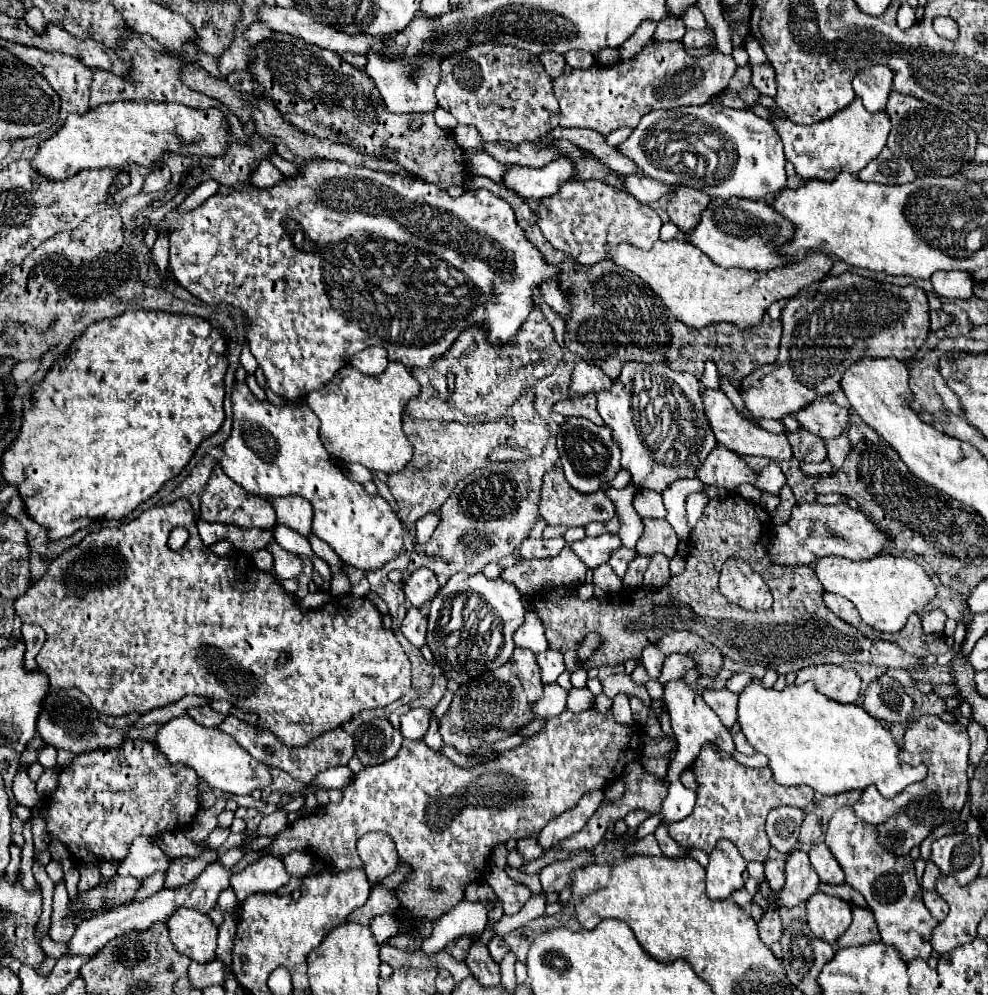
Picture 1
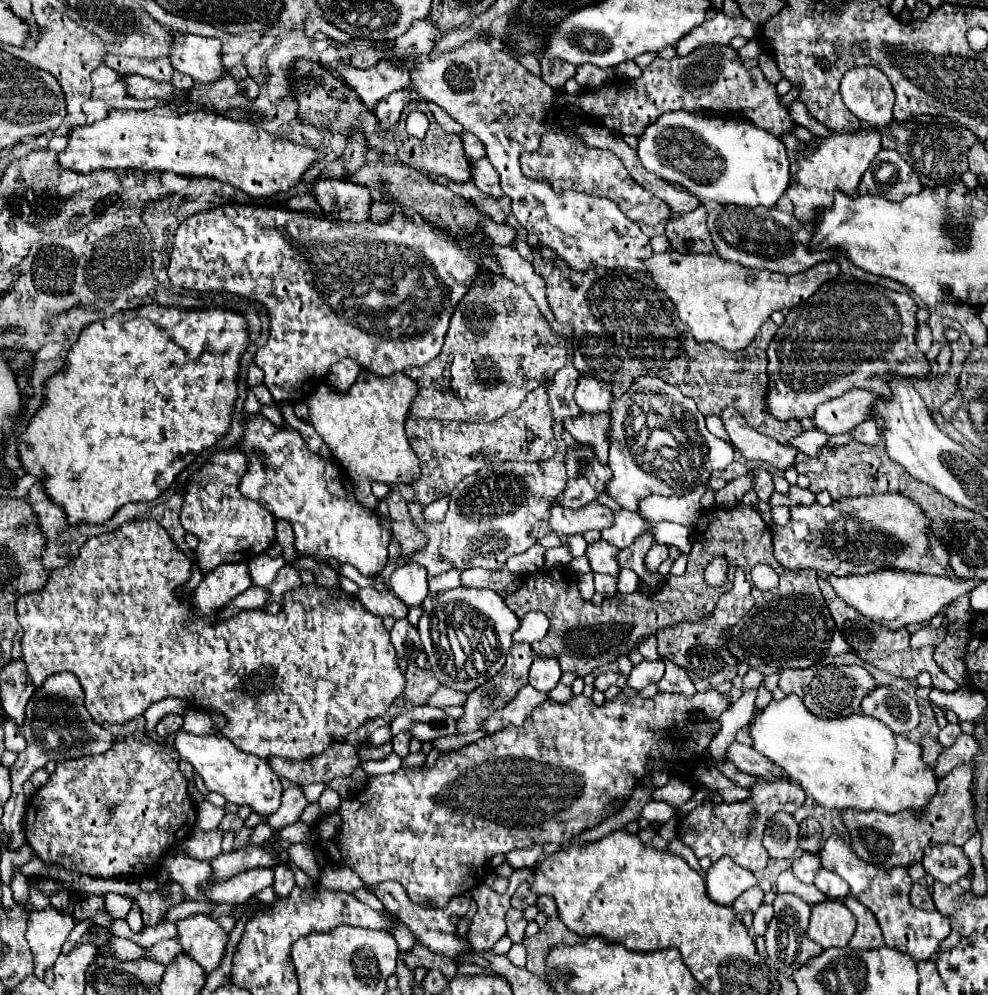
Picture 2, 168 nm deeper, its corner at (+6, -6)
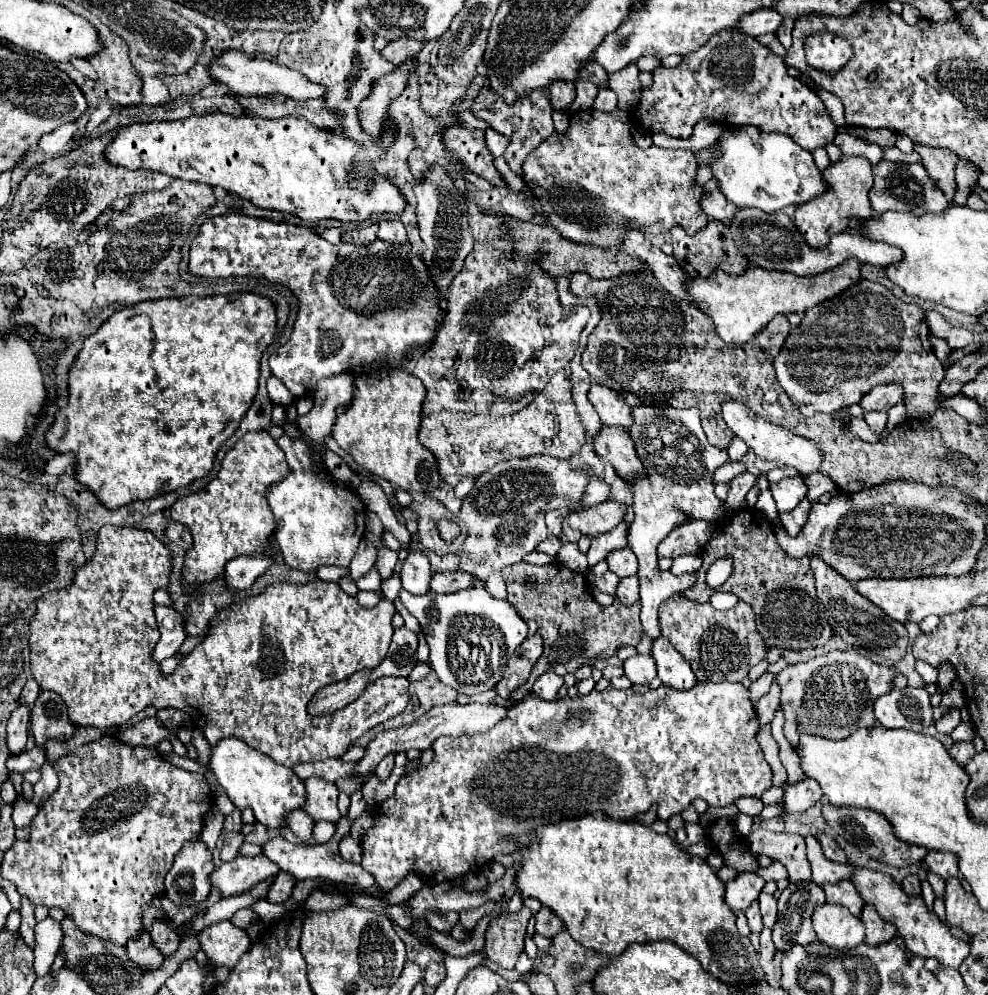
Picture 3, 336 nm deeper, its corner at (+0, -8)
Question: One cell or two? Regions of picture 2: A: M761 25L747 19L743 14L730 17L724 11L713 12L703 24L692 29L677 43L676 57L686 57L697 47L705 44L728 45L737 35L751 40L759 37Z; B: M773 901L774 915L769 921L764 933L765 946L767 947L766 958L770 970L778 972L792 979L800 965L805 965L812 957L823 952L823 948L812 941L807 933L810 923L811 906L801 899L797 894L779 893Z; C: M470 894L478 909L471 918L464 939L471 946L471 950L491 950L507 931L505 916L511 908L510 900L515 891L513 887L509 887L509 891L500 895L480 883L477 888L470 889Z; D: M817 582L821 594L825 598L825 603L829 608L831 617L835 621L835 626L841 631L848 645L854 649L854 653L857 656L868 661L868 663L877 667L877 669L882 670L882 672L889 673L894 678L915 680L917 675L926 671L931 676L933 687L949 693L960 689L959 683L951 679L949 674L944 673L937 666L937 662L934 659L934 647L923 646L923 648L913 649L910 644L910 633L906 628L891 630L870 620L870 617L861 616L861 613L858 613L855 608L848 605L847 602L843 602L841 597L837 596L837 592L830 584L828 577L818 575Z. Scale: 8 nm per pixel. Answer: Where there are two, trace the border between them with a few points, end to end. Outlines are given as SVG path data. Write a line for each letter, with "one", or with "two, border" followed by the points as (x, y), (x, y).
A: one
B: one
C: one
D: one

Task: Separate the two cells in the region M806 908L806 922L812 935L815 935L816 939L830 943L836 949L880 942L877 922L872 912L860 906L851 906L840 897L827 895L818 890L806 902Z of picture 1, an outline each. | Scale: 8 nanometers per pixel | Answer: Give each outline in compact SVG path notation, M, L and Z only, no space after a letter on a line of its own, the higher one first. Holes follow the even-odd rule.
M818 890L806 902L806 908L806 922L812 935L837 949L839 937L851 924L851 904Z
M853 905L850 927L839 937L838 948L858 947L877 942L880 942L880 934L872 912Z

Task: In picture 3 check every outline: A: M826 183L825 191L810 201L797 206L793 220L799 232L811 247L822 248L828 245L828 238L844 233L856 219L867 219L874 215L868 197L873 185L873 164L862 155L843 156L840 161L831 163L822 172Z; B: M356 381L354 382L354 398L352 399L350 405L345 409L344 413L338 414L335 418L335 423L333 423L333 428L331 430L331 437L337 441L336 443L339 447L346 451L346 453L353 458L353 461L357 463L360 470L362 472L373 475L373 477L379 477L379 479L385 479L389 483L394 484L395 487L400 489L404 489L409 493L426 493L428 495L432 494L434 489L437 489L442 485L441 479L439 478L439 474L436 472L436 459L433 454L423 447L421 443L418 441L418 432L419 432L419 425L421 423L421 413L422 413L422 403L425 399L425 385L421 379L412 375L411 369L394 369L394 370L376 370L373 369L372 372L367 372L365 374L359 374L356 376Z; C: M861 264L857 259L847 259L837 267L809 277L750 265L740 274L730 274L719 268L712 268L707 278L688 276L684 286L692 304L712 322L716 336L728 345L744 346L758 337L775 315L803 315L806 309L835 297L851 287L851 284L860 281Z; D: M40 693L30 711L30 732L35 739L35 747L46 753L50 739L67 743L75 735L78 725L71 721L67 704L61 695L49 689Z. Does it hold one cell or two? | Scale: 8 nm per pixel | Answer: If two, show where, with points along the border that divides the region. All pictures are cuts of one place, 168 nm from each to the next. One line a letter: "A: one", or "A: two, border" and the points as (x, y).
A: one
B: one
C: one
D: one

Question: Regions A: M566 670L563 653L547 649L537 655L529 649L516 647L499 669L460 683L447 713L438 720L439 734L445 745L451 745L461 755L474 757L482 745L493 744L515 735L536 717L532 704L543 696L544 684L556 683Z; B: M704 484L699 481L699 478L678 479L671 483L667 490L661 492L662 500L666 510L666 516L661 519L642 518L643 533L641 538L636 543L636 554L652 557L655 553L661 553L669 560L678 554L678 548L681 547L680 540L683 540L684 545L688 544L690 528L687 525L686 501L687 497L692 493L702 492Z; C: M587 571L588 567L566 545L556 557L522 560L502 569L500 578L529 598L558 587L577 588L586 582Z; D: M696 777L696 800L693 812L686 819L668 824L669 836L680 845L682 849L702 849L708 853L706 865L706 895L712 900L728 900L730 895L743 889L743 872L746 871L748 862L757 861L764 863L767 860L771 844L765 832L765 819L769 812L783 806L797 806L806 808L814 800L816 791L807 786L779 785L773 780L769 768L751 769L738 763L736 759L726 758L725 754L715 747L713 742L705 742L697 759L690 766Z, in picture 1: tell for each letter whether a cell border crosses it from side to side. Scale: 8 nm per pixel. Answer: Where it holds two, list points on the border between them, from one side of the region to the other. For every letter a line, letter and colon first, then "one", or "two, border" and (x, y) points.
A: two, border (536, 655), (539, 677), (544, 683)
B: two, border (664, 517), (673, 529), (679, 540)
C: one
D: two, border (708, 853), (720, 839), (727, 838), (747, 862)

